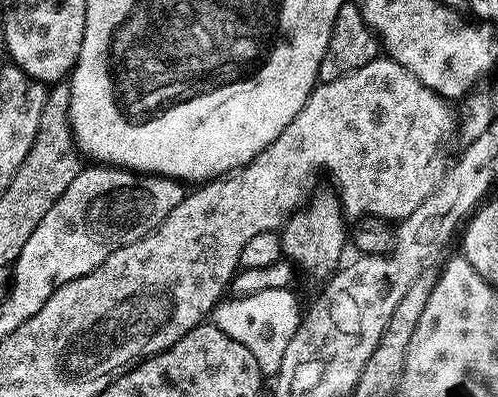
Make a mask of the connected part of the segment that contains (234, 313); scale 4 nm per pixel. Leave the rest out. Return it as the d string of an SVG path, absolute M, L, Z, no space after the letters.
M292 289L265 290L254 295L241 297L225 296L213 307L212 325L217 326L231 340L239 340L251 356L261 365L262 375L276 376L281 371L283 352L287 352L287 344L301 323L301 314L297 310L297 298Z

